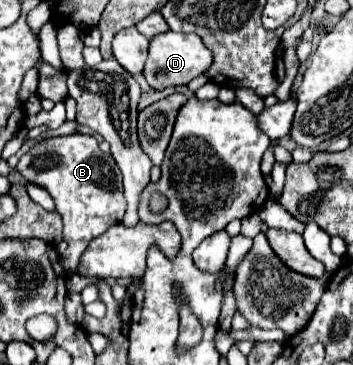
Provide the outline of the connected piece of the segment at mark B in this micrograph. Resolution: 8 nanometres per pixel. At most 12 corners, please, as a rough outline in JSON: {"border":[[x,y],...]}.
{"border":[[77,133],[37,143],[17,169],[45,187],[77,273],[123,219],[115,159]]}

